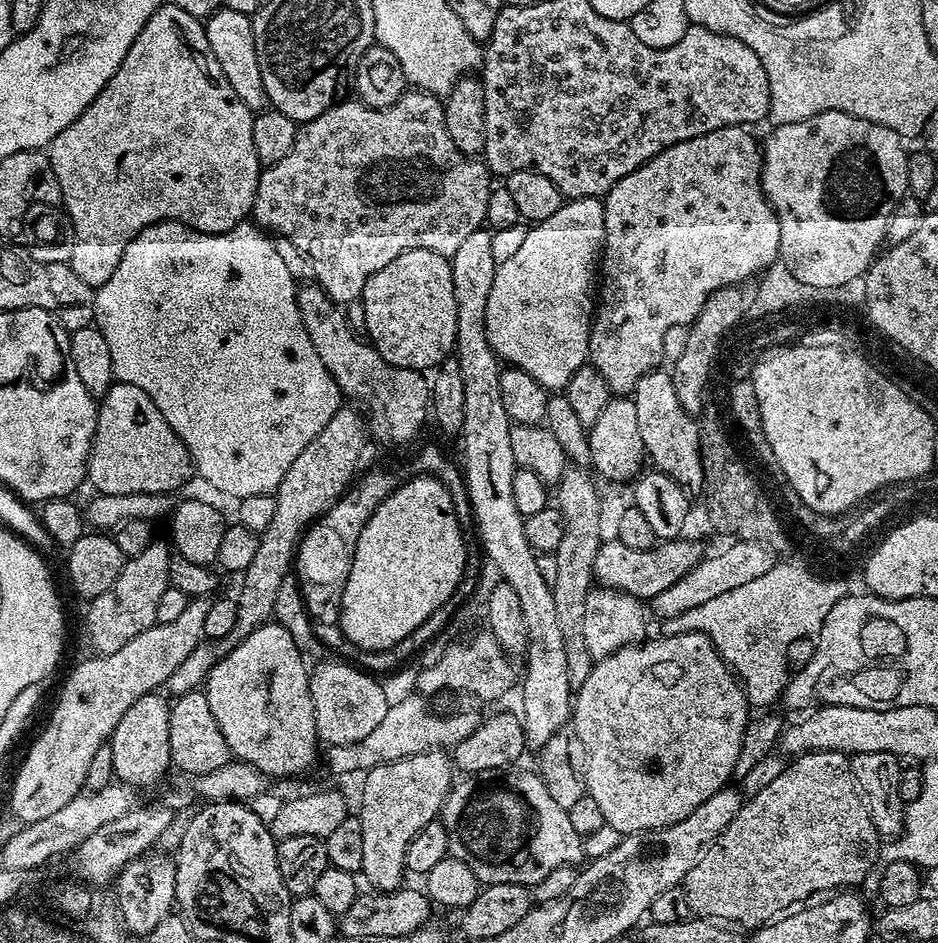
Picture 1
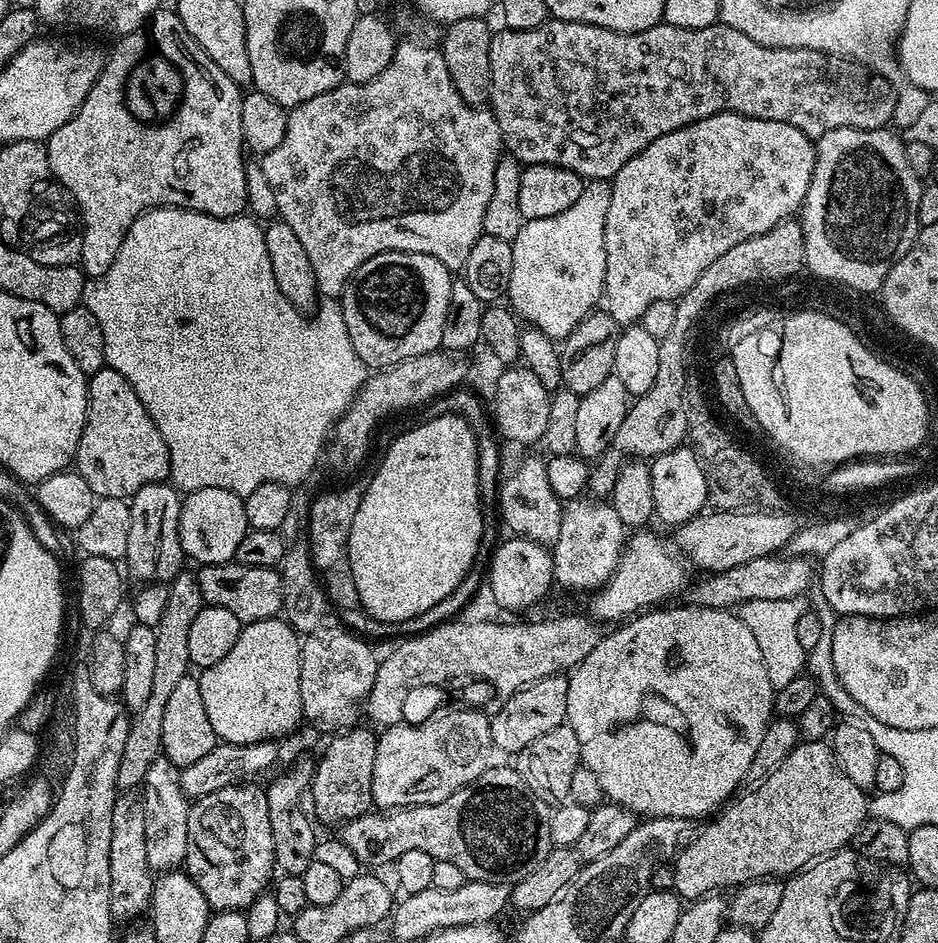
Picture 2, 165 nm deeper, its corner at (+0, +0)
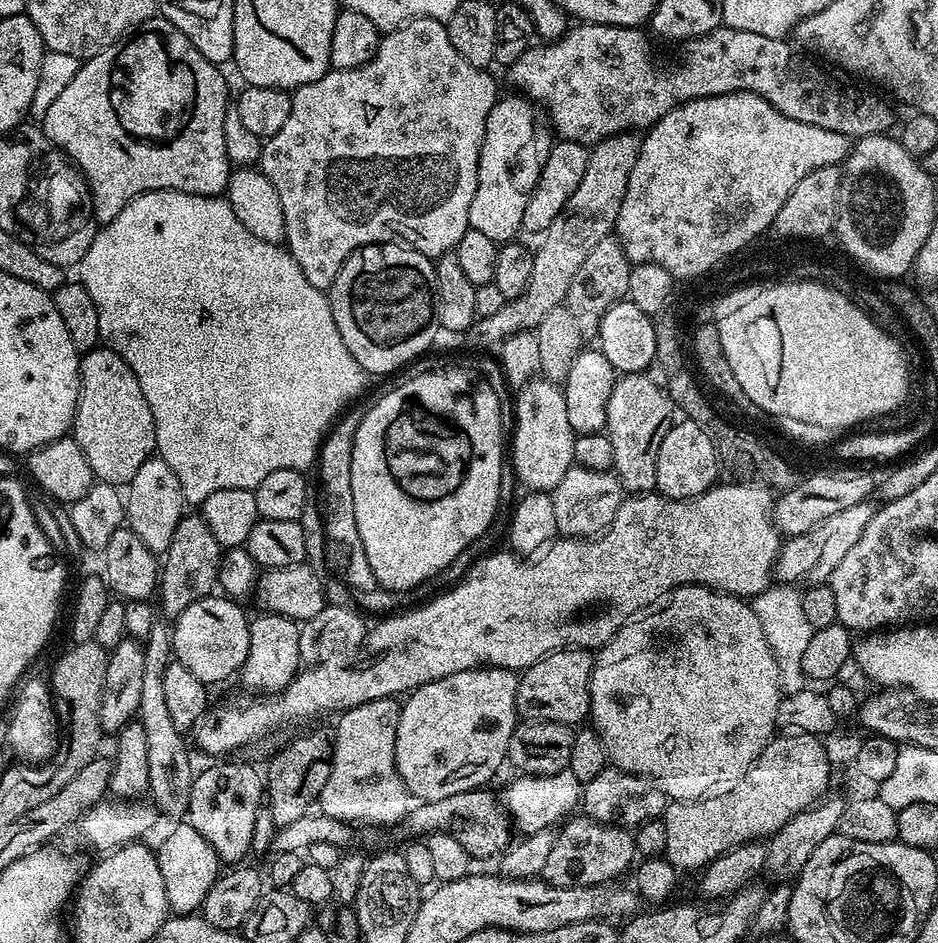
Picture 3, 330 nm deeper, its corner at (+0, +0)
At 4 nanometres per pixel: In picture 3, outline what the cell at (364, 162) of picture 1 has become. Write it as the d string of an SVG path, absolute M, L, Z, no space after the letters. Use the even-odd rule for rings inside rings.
M417 16L393 32L381 35L378 50L374 58L370 58L370 62L350 70L329 70L322 78L318 78L318 82L310 82L291 93L290 118L286 118L286 123L282 130L278 130L278 134L263 141L258 167L266 178L270 178L270 182L274 182L274 190L278 190L282 214L286 214L286 247L292 253L294 262L302 266L302 274L306 274L310 286L331 289L346 258L350 258L352 252L357 252L367 244L402 244L429 258L455 249L462 234L469 230L470 202L474 202L474 190L478 186L478 158L484 141L486 118L498 99L496 80L490 73L491 71L476 68L466 62L466 58L462 58L462 54L454 50L454 42L450 42L445 21Z

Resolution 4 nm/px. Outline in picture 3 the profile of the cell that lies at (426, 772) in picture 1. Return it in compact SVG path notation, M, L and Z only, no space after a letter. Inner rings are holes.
M481 666L431 680L407 693L398 718L396 769L412 797L420 802L441 800L487 785L484 783L506 764L510 738L518 723L516 691L519 685L513 669Z

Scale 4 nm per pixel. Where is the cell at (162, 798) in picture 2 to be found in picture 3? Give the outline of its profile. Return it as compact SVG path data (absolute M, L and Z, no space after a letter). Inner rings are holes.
M155 622L150 627L149 636L143 641L146 663L142 677L142 702L138 721L145 728L147 753L149 755L148 792L153 805L168 816L183 817L190 802L190 786L194 775L192 760L188 757L188 748L184 745L181 729L174 726L170 719L170 710L166 710L166 690L162 687L162 678L168 665L173 663L172 634L169 625Z

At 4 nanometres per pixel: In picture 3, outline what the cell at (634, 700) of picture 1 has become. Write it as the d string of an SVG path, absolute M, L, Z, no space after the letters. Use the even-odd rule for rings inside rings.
M686 584L671 593L670 599L664 606L661 612L652 610L623 624L604 643L604 647L595 653L590 678L592 703L590 720L604 740L609 761L615 762L621 769L632 770L636 768L634 767L636 760L649 760L652 763L653 778L651 779L662 786L672 800L698 800L725 786L735 784L743 776L744 771L760 757L760 751L768 745L769 740L773 739L777 731L776 715L782 695L780 691L782 677L778 670L778 662L766 642L766 634L762 634L762 622L758 622L758 614L754 614L751 603L747 599L729 596L727 592L718 592L702 584Z

